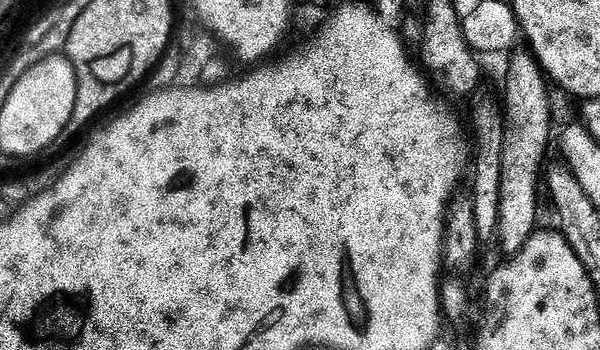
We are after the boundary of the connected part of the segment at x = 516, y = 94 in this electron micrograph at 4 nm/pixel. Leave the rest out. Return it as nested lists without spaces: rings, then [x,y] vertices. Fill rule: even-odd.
[[[520,49],[515,50],[511,57],[509,58],[506,70],[506,78],[503,82],[502,88],[504,88],[504,97],[502,96],[504,102],[504,112],[505,112],[505,136],[504,136],[504,151],[503,151],[503,159],[501,165],[501,185],[500,185],[500,203],[497,208],[497,216],[496,221],[500,227],[500,237],[502,239],[502,245],[505,249],[505,254],[511,255],[518,252],[523,245],[531,238],[534,234],[537,225],[536,219],[538,217],[538,187],[540,191],[540,180],[542,177],[542,172],[544,166],[544,159],[546,157],[546,153],[548,151],[548,147],[550,145],[550,137],[552,135],[552,103],[550,101],[550,90],[549,82],[545,76],[545,71],[539,66],[537,59],[533,56],[533,54],[526,49],[520,51]]]

